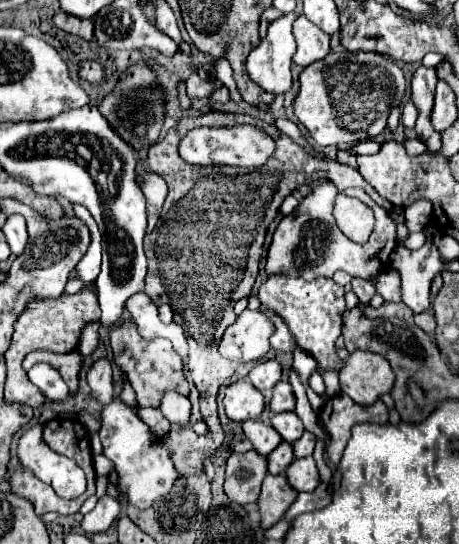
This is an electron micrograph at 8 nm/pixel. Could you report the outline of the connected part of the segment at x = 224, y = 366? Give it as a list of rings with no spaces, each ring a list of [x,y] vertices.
[[[207,112],[201,116],[183,116],[167,136],[149,148],[145,162],[137,164],[139,172],[159,174],[167,186],[169,196],[163,204],[159,222],[155,230],[145,236],[145,254],[149,260],[149,270],[145,278],[145,294],[157,304],[173,304],[175,316],[183,328],[197,328],[203,324],[203,334],[185,334],[189,342],[187,368],[199,390],[201,416],[209,426],[209,432],[199,436],[190,427],[171,430],[167,436],[167,450],[179,474],[197,474],[205,468],[211,454],[223,444],[225,432],[217,418],[217,390],[223,380],[233,376],[231,362],[221,358],[217,352],[219,338],[223,330],[235,322],[233,306],[239,298],[249,296],[259,272],[259,258],[263,256],[263,244],[269,224],[275,220],[277,210],[287,194],[291,194],[301,184],[311,184],[317,180],[331,180],[343,192],[353,186],[367,186],[357,168],[319,160],[309,154],[303,146],[295,144],[287,134],[279,132],[275,126],[263,126],[277,144],[277,152],[265,166],[255,170],[243,170],[233,166],[209,166],[199,168],[183,162],[177,154],[179,140],[191,128],[217,124],[221,114]]]

